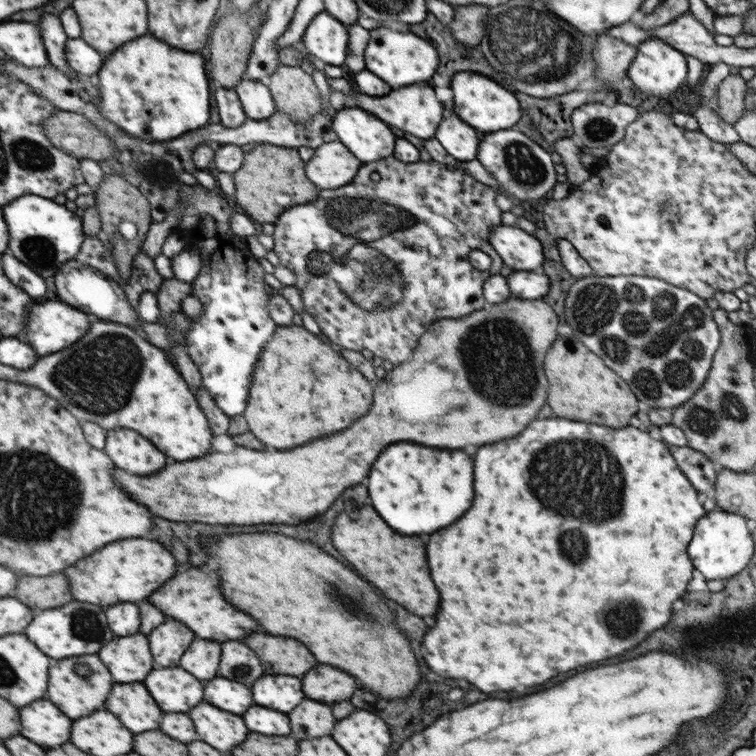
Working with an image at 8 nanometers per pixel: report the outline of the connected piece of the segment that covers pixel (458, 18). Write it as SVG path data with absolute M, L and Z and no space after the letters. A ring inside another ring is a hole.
M469 5L454 8L454 22L452 22L452 34L456 40L476 46L485 34L486 22L489 10L484 6Z

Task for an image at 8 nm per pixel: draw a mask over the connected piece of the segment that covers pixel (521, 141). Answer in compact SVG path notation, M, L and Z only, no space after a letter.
M514 128L486 134L480 142L476 156L484 168L497 180L502 193L510 192L510 195L527 202L551 196L557 183L557 172L554 170L555 164L550 157L550 153L531 140L527 132L516 132Z

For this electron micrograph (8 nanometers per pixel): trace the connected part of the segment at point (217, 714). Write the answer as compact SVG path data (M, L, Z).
M206 702L194 706L190 710L190 718L196 726L198 738L220 752L228 752L248 734L248 728L244 726L240 716L218 710L216 706L210 706Z

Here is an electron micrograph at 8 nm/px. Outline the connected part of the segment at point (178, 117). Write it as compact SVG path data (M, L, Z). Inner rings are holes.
M142 36L126 42L104 58L98 71L101 114L128 135L146 141L172 140L192 129L209 125L210 86L206 77L206 59L198 52L186 52L168 46L166 42Z

